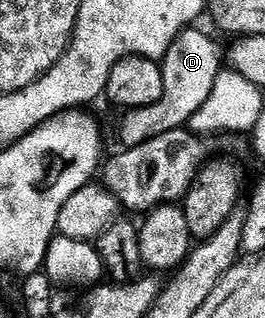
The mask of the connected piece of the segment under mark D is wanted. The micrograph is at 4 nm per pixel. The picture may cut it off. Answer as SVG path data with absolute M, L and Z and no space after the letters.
M198 27L184 29L169 45L161 60L164 95L155 104L144 109L129 110L123 114L120 127L121 146L134 148L152 137L187 126L192 115L204 105L212 93L218 74L222 71L222 51L219 45Z

